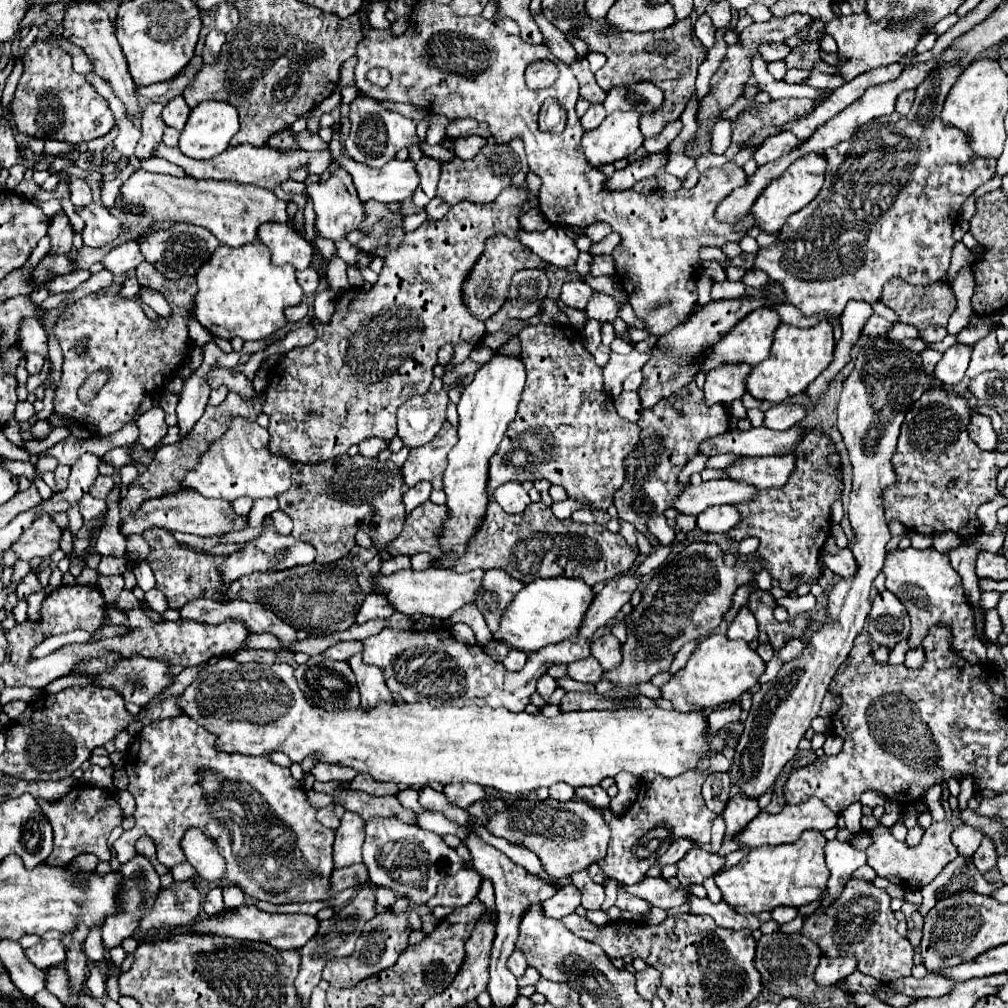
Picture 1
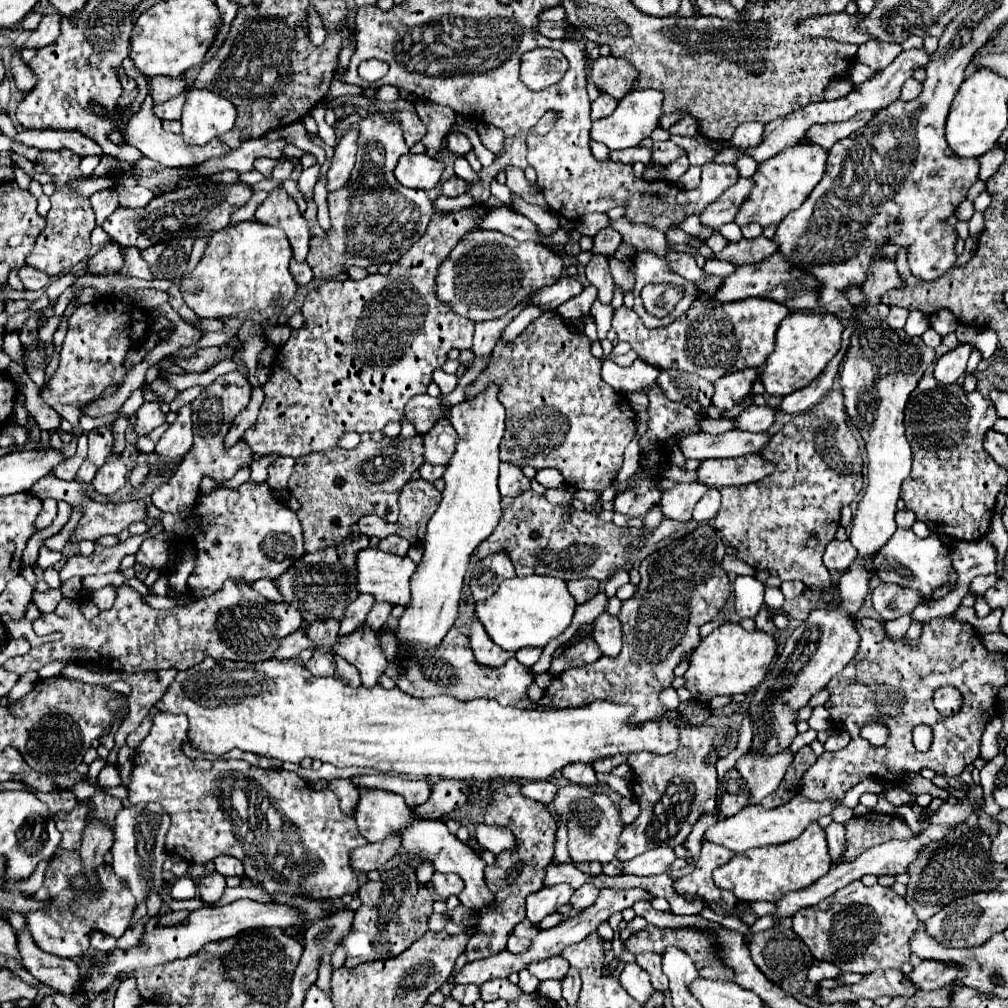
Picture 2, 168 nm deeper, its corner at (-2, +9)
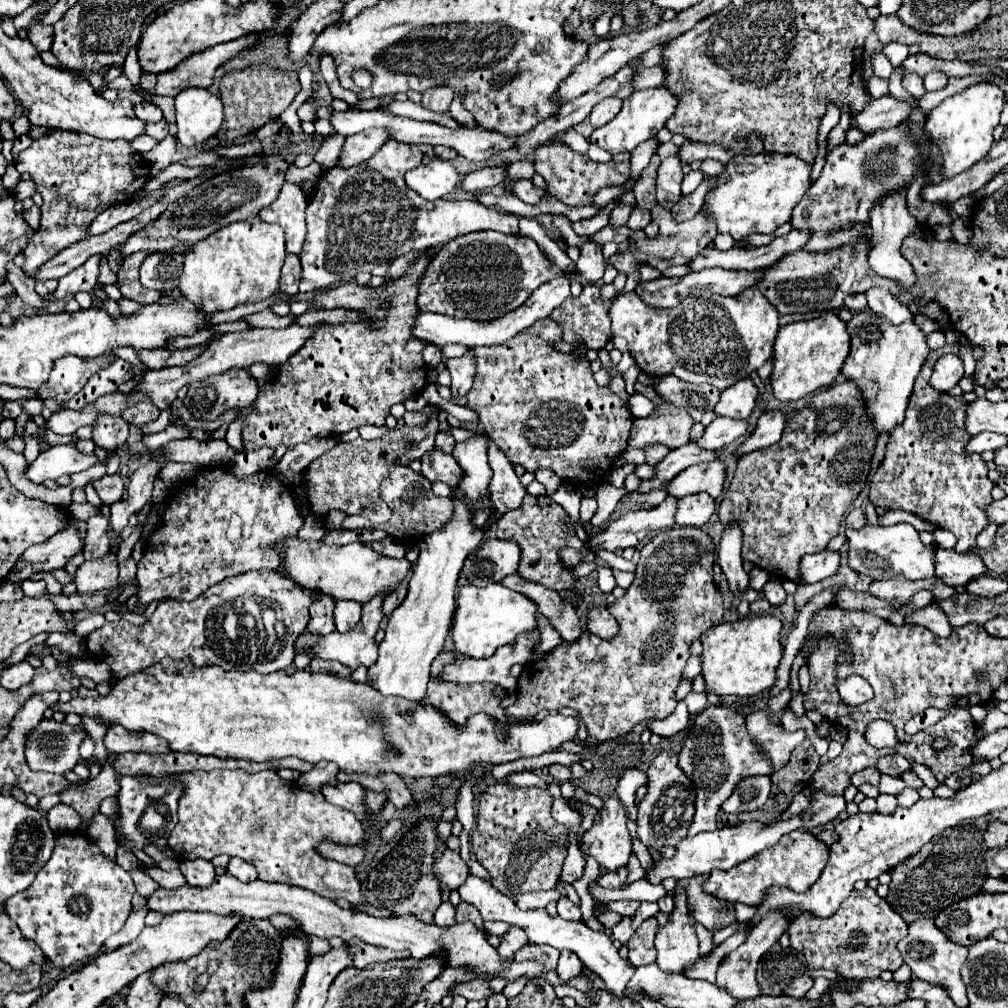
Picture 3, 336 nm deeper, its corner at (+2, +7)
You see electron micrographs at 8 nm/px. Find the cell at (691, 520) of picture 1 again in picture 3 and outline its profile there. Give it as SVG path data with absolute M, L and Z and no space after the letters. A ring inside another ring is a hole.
M524 496L524 502L520 508L506 512L500 520L498 520L498 532L496 536L500 540L516 540L522 548L522 558L520 558L520 568L518 574L524 576L530 582L538 582L550 590L566 590L570 586L576 584L576 578L572 576L572 570L566 570L560 564L558 558L558 550L564 546L576 548L582 552L584 562L594 562L594 554L588 554L586 546L582 544L582 540L576 536L574 532L574 524L570 524L568 514L564 512L564 508L556 502L552 502L548 496Z

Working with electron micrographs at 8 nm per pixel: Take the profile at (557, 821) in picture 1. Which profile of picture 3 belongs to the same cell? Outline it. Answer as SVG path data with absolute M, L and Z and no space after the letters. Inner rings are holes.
M610 798L600 810L602 822L584 834L582 850L592 854L606 870L626 866L632 854L632 838L628 834L628 814L620 800Z

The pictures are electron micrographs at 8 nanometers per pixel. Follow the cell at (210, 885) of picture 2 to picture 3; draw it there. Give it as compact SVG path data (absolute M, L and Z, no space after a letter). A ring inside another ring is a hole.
M202 858L180 862L180 872L184 874L184 878L190 886L208 886L216 878L212 862L202 860Z

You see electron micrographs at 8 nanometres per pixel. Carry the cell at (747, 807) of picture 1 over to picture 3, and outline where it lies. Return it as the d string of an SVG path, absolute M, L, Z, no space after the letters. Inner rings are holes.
M756 710L756 712L748 714L746 728L748 728L748 734L754 738L754 742L772 760L774 770L778 770L782 764L786 764L786 760L790 758L796 744L800 744L806 738L806 730L784 732L782 726L778 722L774 722L766 710Z

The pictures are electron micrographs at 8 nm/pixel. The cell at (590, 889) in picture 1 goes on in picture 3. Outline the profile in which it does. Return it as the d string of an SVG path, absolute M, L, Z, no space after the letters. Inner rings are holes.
M562 896L558 900L558 916L566 918L566 920L580 920L582 912L580 912L580 908L576 904L572 904L566 896Z

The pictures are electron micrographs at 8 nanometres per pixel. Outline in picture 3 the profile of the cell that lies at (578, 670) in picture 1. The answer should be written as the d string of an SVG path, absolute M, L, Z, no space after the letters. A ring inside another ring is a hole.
M518 572L506 576L504 580L500 580L500 584L504 584L506 588L516 590L516 592L532 598L532 602L538 606L538 610L562 634L562 640L564 642L574 642L582 634L582 628L580 628L580 620L576 616L576 610L558 592L554 592L550 588L544 588L540 584L528 582Z

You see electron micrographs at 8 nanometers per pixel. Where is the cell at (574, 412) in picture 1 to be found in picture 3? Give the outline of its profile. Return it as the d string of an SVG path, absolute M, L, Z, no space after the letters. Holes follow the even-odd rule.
M546 318L546 320L540 320L536 322L534 326L530 326L528 330L524 332L518 332L512 340L500 344L500 346L482 346L482 348L472 348L472 356L476 360L476 376L474 376L474 386L472 390L468 392L468 408L474 410L478 416L480 416L480 428L498 444L498 448L506 454L506 458L514 464L522 464L528 472L536 472L538 468L550 468L554 470L562 480L570 478L578 484L584 484L588 482L594 482L598 478L598 482L604 478L604 472L610 470L610 464L612 460L626 450L628 446L628 428L632 428L632 414L630 414L630 408L628 408L628 402L624 402L622 398L618 398L610 388L606 386L598 386L592 378L592 370L590 370L590 360L584 358L584 360L576 360L572 354L562 354L554 348L554 342L560 340L560 328L558 324L554 324L554 320Z

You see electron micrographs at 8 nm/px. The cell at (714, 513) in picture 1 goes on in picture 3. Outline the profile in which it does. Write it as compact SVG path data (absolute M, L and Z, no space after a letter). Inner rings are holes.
M700 492L700 494L690 494L690 496L684 496L678 500L674 518L676 518L678 526L702 528L710 522L710 516L714 514L714 510L716 510L714 498Z

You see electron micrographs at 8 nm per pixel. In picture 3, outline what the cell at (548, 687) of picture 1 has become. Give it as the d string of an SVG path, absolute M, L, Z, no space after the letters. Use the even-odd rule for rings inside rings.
M600 566L595 568L598 572L598 585L601 590L606 593L611 593L617 586L615 578L612 574L612 568L606 566Z

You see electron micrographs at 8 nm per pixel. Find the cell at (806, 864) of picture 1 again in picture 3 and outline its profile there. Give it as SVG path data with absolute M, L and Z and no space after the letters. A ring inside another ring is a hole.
M794 830L780 838L774 846L752 856L752 860L746 860L744 864L738 864L730 870L712 872L704 882L704 892L726 902L744 902L750 906L758 906L770 886L786 886L794 892L806 892L820 878L826 864L828 846L808 830Z

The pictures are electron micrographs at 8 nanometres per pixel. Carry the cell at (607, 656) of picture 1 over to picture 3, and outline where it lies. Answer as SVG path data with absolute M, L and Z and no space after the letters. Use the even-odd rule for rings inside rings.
M598 604L588 612L586 626L588 626L588 632L592 632L594 636L604 638L604 640L612 638L618 632L616 618L608 612L608 608L604 604Z

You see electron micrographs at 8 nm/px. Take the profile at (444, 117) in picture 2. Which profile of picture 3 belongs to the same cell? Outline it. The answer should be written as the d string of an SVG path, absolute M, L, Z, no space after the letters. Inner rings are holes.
M434 86L422 94L422 106L434 112L446 112L454 98L452 86Z

